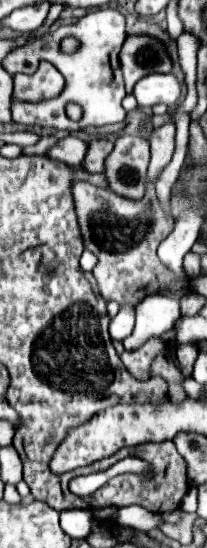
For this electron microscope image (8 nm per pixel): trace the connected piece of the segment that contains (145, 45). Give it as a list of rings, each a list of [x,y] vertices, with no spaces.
[[[130,34],[120,50],[120,68],[124,74],[126,92],[132,94],[134,84],[148,74],[172,72],[168,48],[154,36]]]

